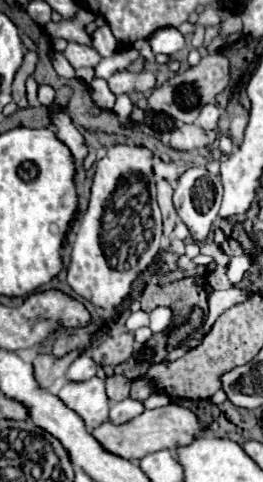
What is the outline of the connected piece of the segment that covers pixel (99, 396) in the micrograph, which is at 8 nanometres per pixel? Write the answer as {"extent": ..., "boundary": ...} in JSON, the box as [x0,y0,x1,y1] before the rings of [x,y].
{"extent":[58,378,108,432],"boundary":[[[90,378],[86,382],[68,382],[58,392],[62,402],[82,416],[86,428],[92,432],[108,420],[108,396],[104,390],[104,380]]]}

